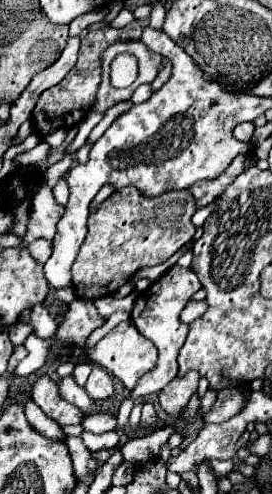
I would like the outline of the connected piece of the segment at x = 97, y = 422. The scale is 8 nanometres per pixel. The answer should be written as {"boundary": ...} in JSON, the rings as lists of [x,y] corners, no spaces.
{"boundary":[[[98,413],[98,415],[86,415],[82,421],[82,427],[90,433],[106,433],[106,431],[114,431],[116,427],[116,417],[108,415],[108,413]]]}

